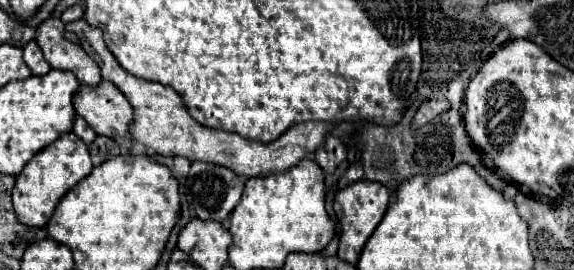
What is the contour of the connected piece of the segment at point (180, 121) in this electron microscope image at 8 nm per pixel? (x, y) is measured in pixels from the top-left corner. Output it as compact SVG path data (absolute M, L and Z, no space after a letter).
M78 19L72 23L66 23L66 31L76 33L82 49L98 61L98 65L102 69L102 77L106 81L114 83L126 95L126 99L134 107L134 123L130 127L134 139L138 143L154 149L158 155L170 155L170 157L182 155L190 161L218 163L218 165L232 169L238 175L246 175L246 179L248 179L248 177L256 177L260 173L278 173L278 171L290 169L292 165L296 165L306 155L314 153L314 149L324 143L328 125L322 121L296 123L272 143L260 143L254 139L246 139L238 133L208 129L208 127L200 125L198 121L194 121L192 117L188 117L188 111L184 111L182 101L176 91L172 91L170 87L164 87L160 83L144 81L144 79L138 79L138 77L126 73L120 67L120 63L116 61L116 57L110 53L110 49L106 47L100 29L94 29L84 19Z

